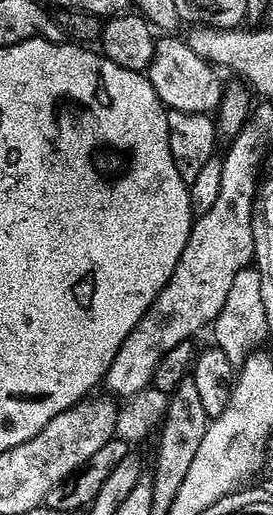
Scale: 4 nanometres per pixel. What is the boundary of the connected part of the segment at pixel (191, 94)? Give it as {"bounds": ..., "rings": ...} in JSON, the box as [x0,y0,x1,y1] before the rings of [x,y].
{"bounds":[147,33,223,112],"rings":[[[165,33],[157,39],[153,60],[147,68],[155,93],[170,110],[216,112],[223,90],[223,79],[217,76],[220,75],[218,68],[201,59],[184,38],[176,38],[179,38],[176,34]]]}

